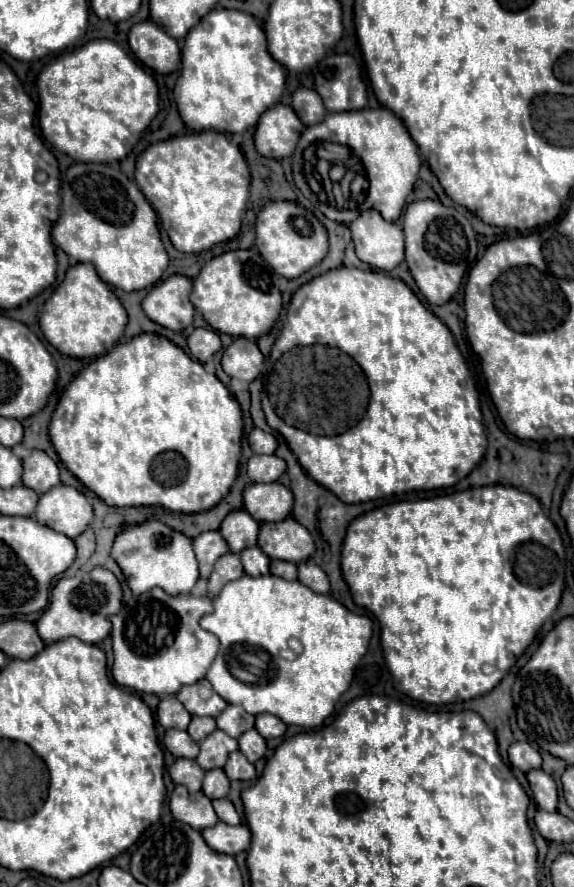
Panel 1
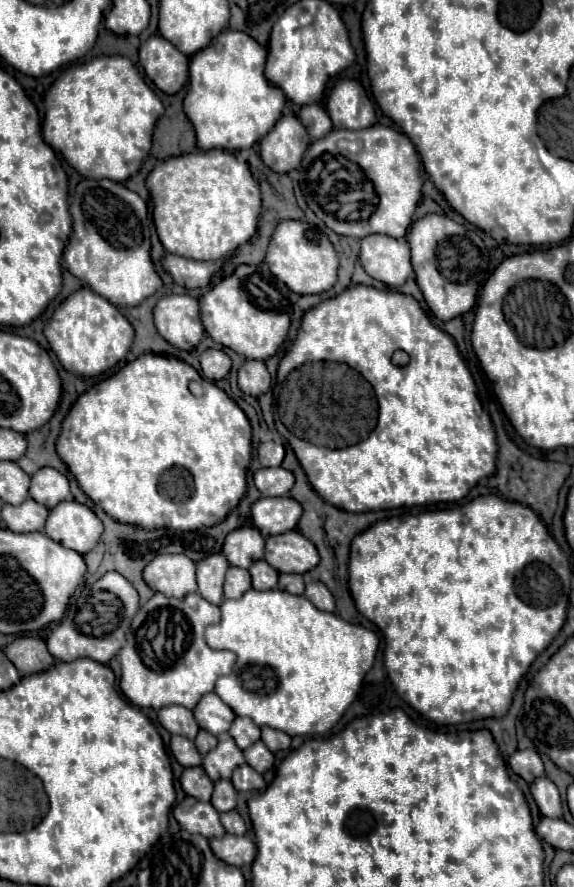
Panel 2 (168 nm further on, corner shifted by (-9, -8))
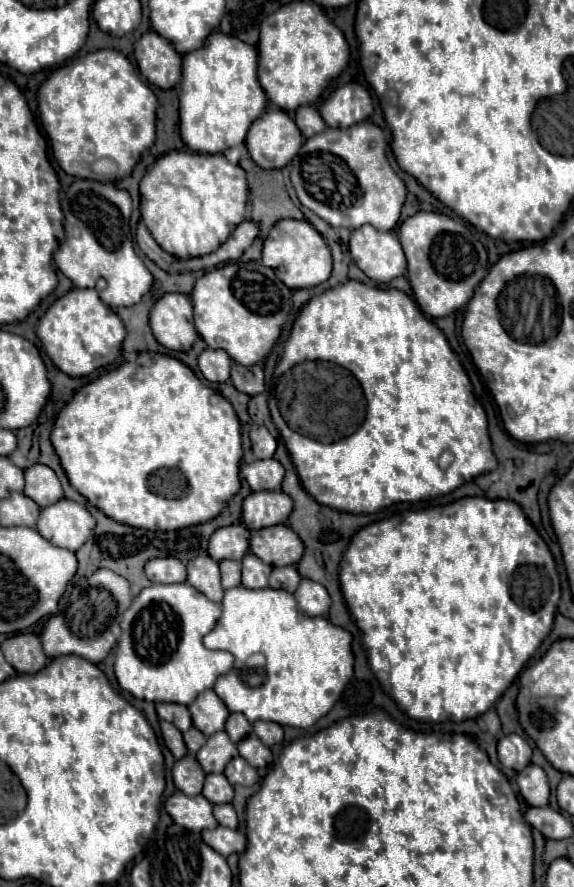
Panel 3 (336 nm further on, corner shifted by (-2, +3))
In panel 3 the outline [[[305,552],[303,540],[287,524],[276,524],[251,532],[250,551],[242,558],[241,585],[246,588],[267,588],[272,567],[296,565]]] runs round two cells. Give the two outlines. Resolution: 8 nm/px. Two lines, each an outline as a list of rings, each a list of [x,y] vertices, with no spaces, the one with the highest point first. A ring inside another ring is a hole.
[[[287,524],[251,532],[250,552],[272,567],[296,565],[305,552],[303,540]]]
[[[248,552],[242,558],[242,580],[241,585],[246,588],[267,588],[272,566],[263,563],[252,552]]]

